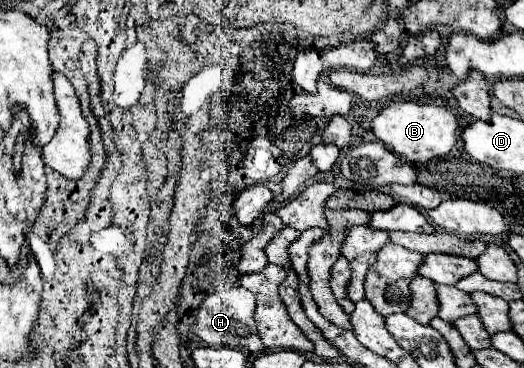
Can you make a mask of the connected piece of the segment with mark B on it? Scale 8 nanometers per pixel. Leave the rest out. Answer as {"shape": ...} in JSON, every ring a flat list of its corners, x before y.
{"shape":[[393,102,371,120,371,132,375,134,375,138,409,162,427,162,451,152,457,140,457,128,459,120,449,110,413,102]]}

